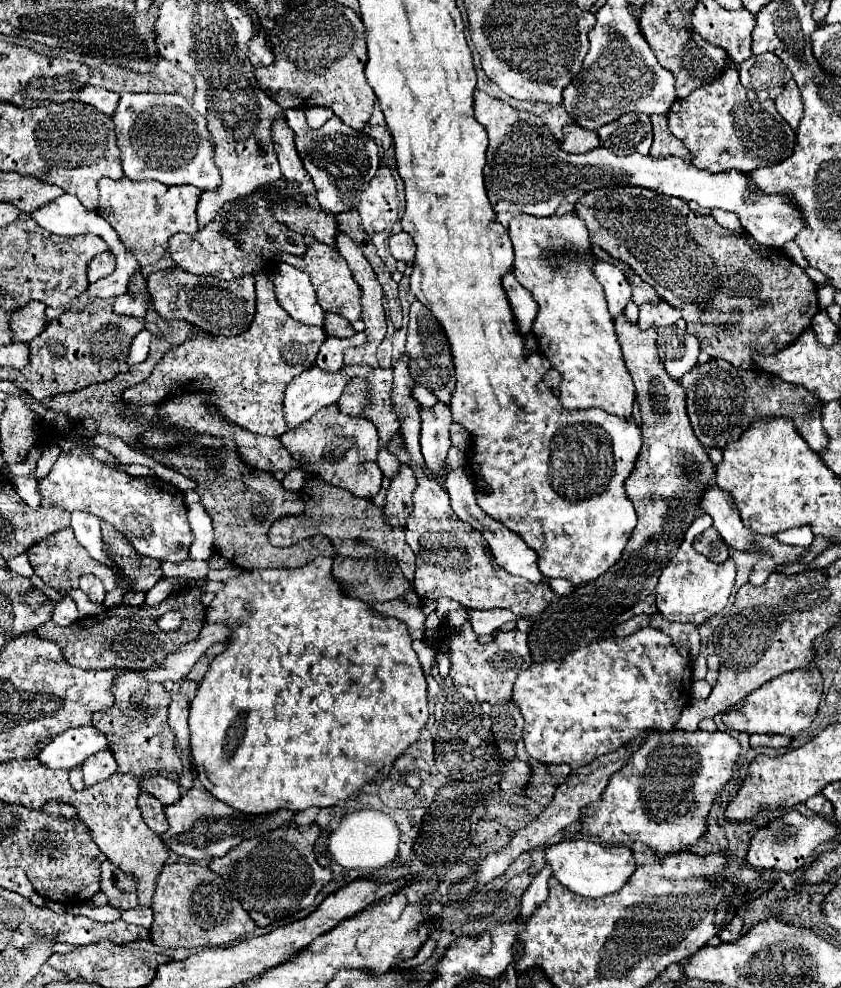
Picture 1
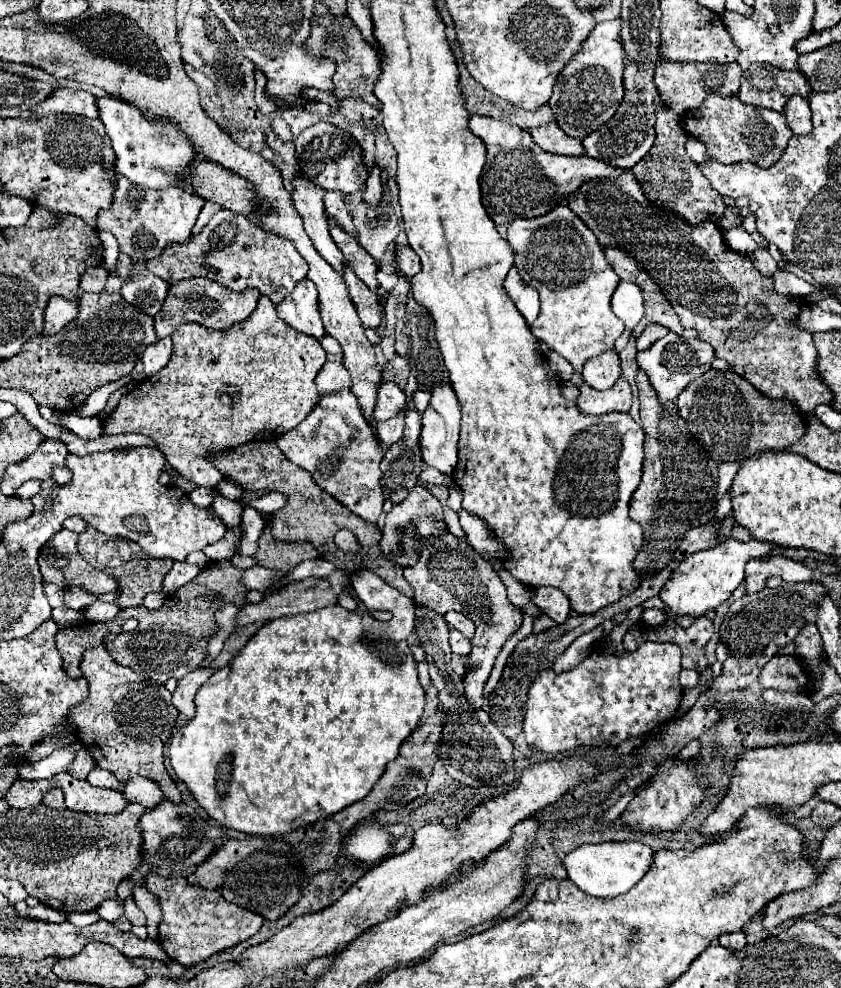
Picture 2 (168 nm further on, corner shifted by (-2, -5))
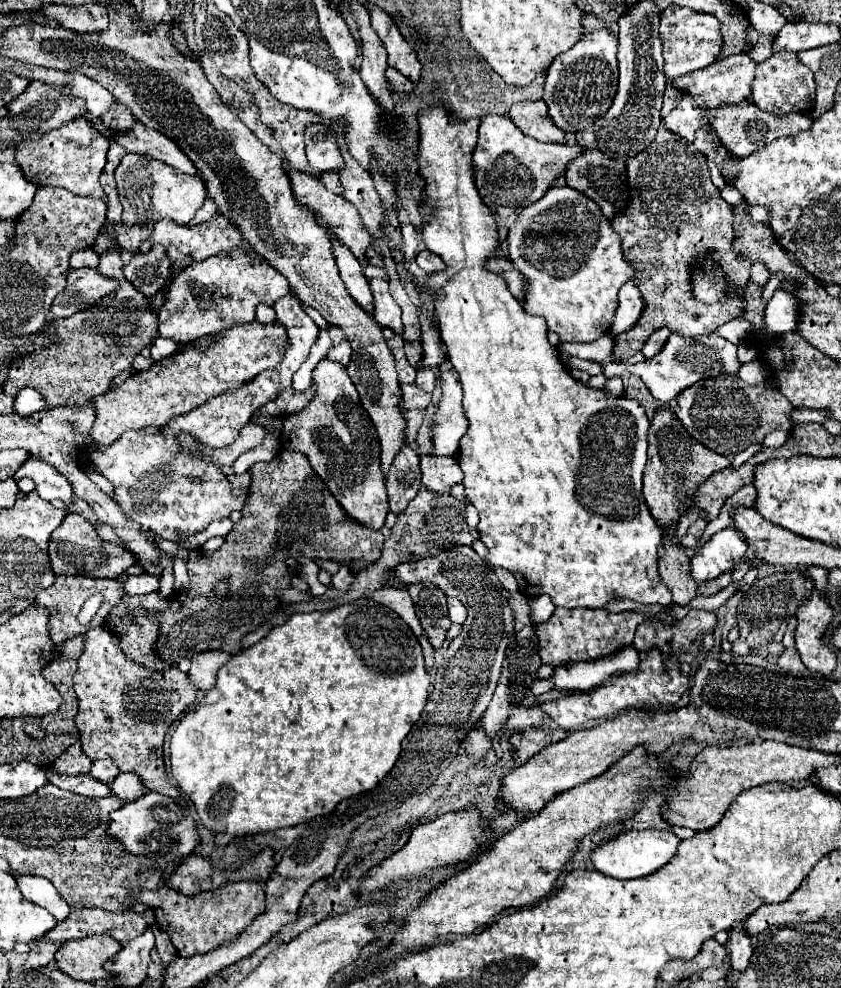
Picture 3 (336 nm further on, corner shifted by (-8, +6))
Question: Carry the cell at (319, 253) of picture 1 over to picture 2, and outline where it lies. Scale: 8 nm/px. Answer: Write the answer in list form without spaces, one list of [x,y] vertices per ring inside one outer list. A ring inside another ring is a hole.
[[[345,264],[345,270],[343,270],[343,280],[347,284],[347,290],[349,290],[349,296],[351,296],[351,302],[353,306],[357,308],[357,314],[363,322],[365,328],[377,328],[379,326],[379,294],[369,290],[357,276],[355,272],[351,270],[351,266]]]

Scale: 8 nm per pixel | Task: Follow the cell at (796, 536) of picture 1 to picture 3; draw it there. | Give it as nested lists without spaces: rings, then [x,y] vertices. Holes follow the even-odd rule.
[[[737,529],[715,533],[691,559],[691,575],[697,583],[709,581],[731,569],[747,553],[745,537]]]

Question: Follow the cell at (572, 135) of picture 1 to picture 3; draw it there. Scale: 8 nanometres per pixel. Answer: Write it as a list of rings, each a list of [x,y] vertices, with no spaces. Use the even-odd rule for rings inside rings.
[[[525,101],[509,109],[507,117],[529,137],[543,143],[563,143],[565,133],[553,125],[545,101]]]

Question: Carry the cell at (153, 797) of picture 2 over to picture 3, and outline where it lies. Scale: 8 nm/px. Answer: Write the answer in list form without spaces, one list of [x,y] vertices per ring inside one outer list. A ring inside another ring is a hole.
[[[119,773],[111,783],[111,793],[123,801],[135,801],[143,795],[141,779],[135,777],[133,773]]]

